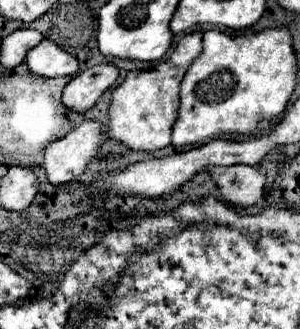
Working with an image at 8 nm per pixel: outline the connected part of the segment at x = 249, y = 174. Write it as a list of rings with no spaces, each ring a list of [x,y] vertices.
[[[232,165],[232,167],[210,167],[208,169],[220,193],[232,205],[246,209],[256,205],[264,197],[266,171],[260,165]]]

